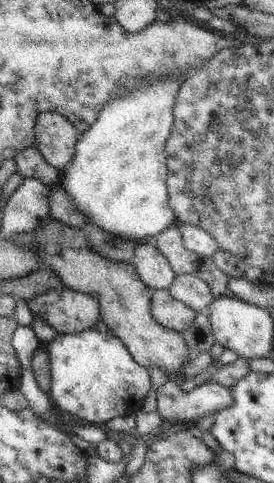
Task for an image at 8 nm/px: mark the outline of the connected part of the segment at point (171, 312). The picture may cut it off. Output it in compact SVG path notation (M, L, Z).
M155 290L150 300L152 317L164 327L178 333L190 329L197 312L185 303L172 297L168 290Z

